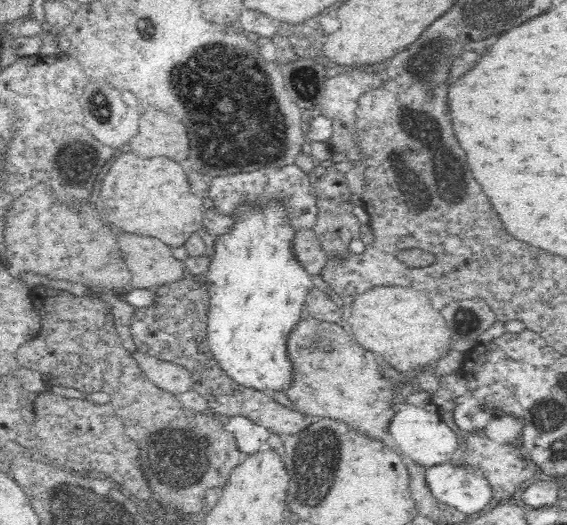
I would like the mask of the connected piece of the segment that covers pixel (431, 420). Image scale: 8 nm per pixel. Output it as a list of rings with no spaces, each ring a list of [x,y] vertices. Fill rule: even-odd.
[[[414,391],[405,398],[401,398],[398,403],[396,416],[391,420],[389,432],[404,452],[406,457],[423,464],[425,467],[436,466],[437,464],[450,461],[456,449],[458,442],[456,434],[450,429],[442,418],[439,418],[438,406],[432,404],[430,400],[432,394],[427,391]],[[434,408],[434,409],[433,409]]]

